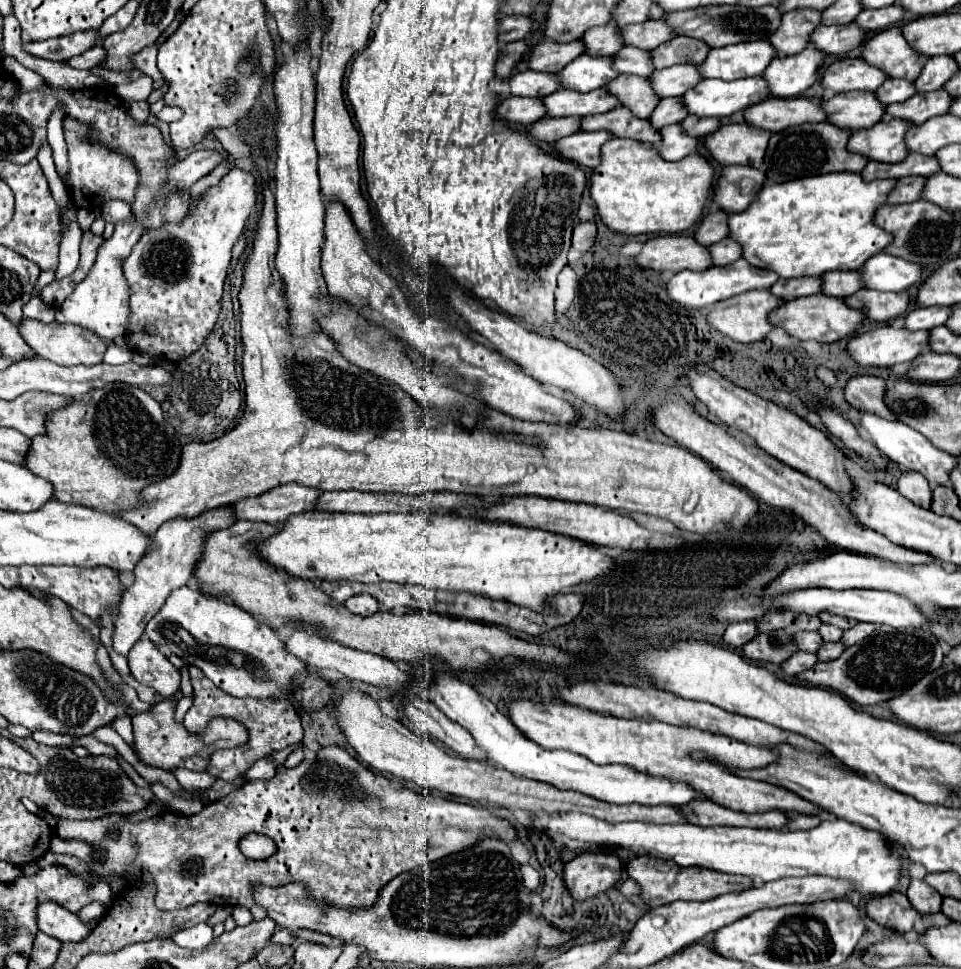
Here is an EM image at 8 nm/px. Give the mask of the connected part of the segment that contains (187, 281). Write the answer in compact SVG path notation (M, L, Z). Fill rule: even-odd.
M234 168L196 206L190 202L180 226L164 224L158 230L142 234L132 254L122 262L130 284L132 310L126 336L138 352L178 362L198 350L218 318L230 250L244 230L258 192L256 176Z

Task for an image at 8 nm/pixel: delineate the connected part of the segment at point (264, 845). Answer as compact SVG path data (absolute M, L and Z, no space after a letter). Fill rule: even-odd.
M250 834L240 840L240 850L250 860L264 860L276 852L276 844L262 834Z

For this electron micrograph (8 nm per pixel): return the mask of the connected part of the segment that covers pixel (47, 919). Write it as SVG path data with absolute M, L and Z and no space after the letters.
M46 902L46 904L40 904L38 906L38 928L48 934L48 936L54 936L58 938L60 942L82 942L86 940L96 924L102 920L96 918L94 924L84 924L78 920L76 914L68 912L66 908L54 904L54 902Z

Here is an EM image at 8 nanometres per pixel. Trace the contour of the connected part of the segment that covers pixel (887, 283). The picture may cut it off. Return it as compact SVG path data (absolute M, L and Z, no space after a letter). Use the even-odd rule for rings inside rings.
M880 252L878 256L872 256L862 268L860 268L862 280L866 288L872 290L908 290L912 286L920 286L924 282L922 266L902 260L898 256Z

